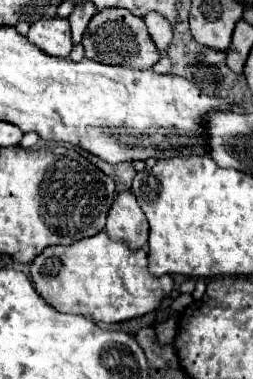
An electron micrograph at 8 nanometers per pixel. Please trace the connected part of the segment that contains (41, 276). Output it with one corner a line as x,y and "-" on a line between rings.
106,231
74,241
74,245
48,247
34,259
30,275
36,291
58,311
90,315
102,323
120,323
152,313
167,297
165,286
174,285
170,275
156,277
148,271
144,249
130,249
126,241
114,241

